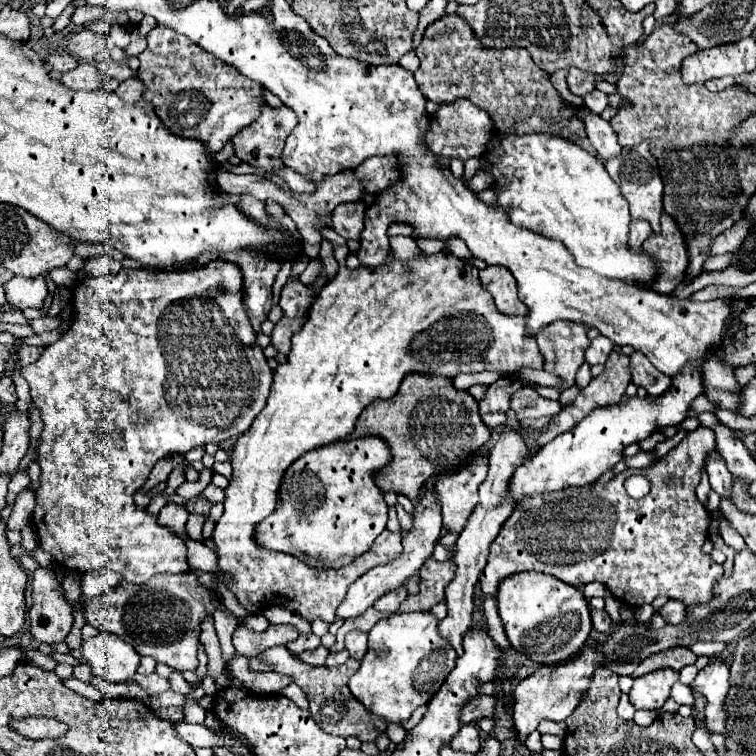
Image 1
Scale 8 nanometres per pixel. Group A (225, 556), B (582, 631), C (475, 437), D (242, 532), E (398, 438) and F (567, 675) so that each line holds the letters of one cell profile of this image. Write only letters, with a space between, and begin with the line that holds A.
A D
B
C E
F

